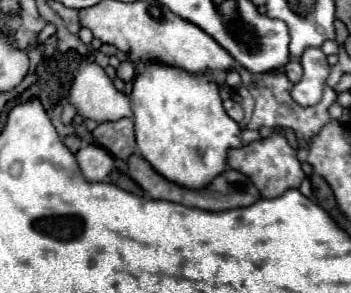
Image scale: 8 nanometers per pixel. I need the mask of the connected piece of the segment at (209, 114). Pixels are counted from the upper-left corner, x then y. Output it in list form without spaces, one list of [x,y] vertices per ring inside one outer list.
[[[148,63],[134,79],[130,99],[138,99],[132,103],[138,155],[144,157],[154,171],[164,175],[164,179],[180,187],[204,189],[228,169],[228,151],[242,147],[240,127],[226,115],[220,99],[220,89],[216,83],[212,83],[210,73],[186,73],[162,63]]]

